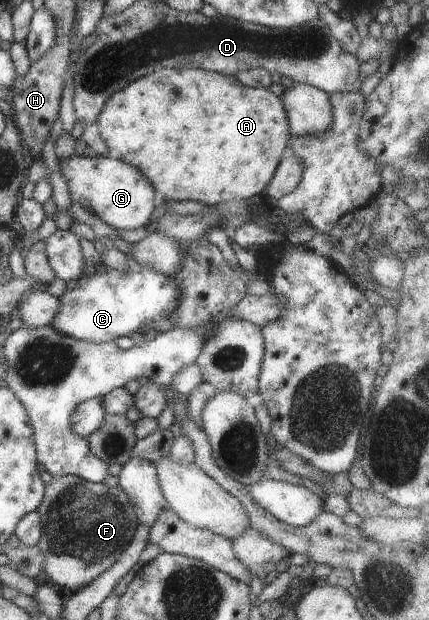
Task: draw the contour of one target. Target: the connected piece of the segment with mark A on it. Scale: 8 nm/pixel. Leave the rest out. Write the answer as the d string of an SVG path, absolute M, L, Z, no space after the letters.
M161 68L153 74L141 77L127 85L124 89L114 92L105 103L104 109L96 120L100 137L107 143L108 157L123 161L139 169L143 176L152 184L158 198L165 201L193 201L201 203L211 209L220 203L227 203L234 199L249 199L261 194L271 182L279 163L282 162L284 150L288 147L291 132L288 116L276 88L249 88L244 87L234 76L225 76L210 70L190 68L175 70Z

